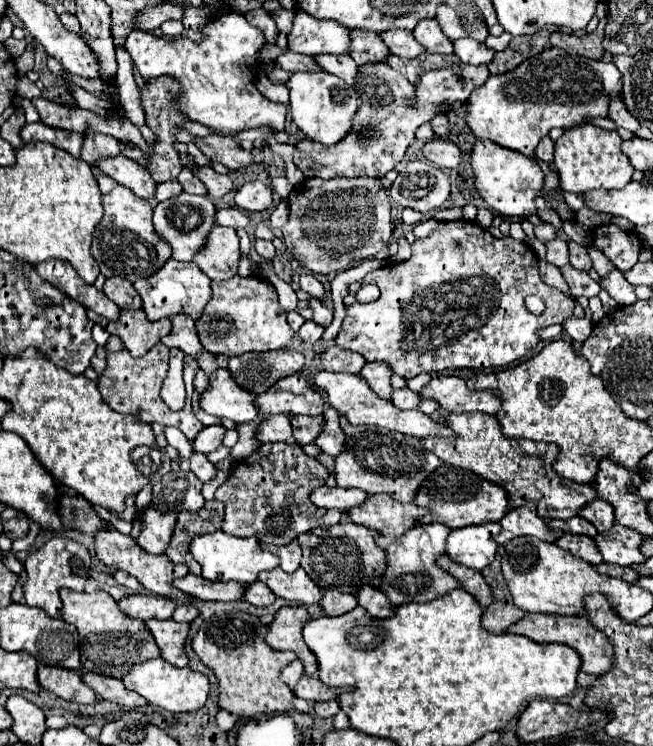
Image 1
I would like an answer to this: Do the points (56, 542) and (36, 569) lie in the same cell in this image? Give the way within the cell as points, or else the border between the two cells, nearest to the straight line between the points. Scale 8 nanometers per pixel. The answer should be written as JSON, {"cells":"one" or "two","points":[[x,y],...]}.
{"cells":"one","points":[[33,559]]}

